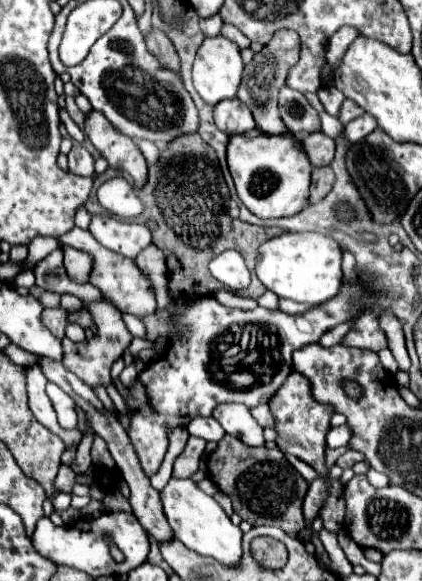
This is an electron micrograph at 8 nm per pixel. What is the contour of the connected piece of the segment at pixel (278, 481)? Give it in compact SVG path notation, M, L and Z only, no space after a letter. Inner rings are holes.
M225 435L219 447L207 457L207 473L213 483L233 499L235 513L251 525L275 525L291 535L305 529L301 505L309 483L289 465L281 449L245 447L245 443Z

